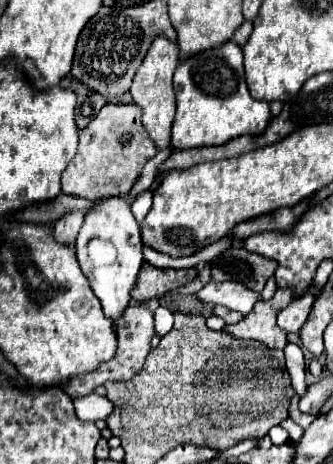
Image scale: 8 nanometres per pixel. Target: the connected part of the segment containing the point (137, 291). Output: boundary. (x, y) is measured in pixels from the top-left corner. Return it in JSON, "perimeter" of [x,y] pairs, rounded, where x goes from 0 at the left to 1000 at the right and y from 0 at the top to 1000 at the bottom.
{"perimeter":[[[429,565],[423,582],[417,582],[417,599],[411,612],[393,625],[393,642],[411,651],[435,651],[453,642],[477,642],[495,629],[514,629],[538,616],[556,616],[562,608],[574,608],[592,595],[592,582],[574,578],[562,582],[562,591],[544,591],[550,582],[489,582],[489,578],[465,578],[447,565]]]}

